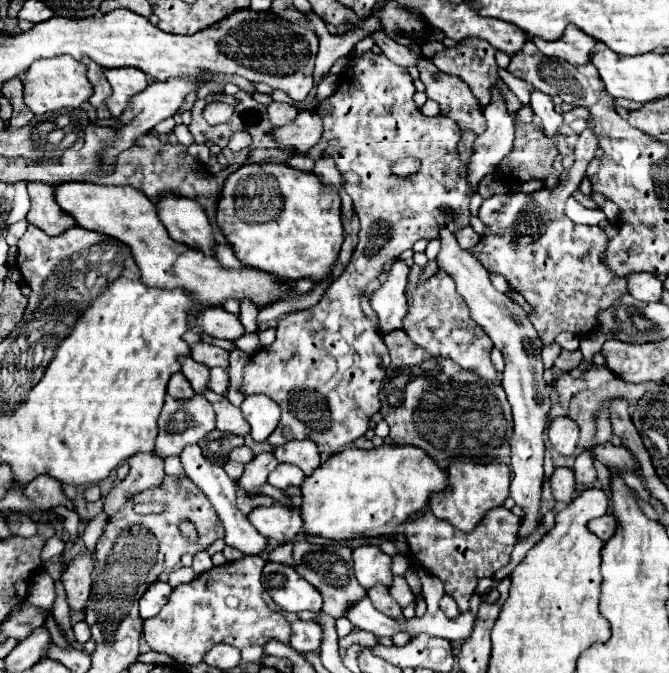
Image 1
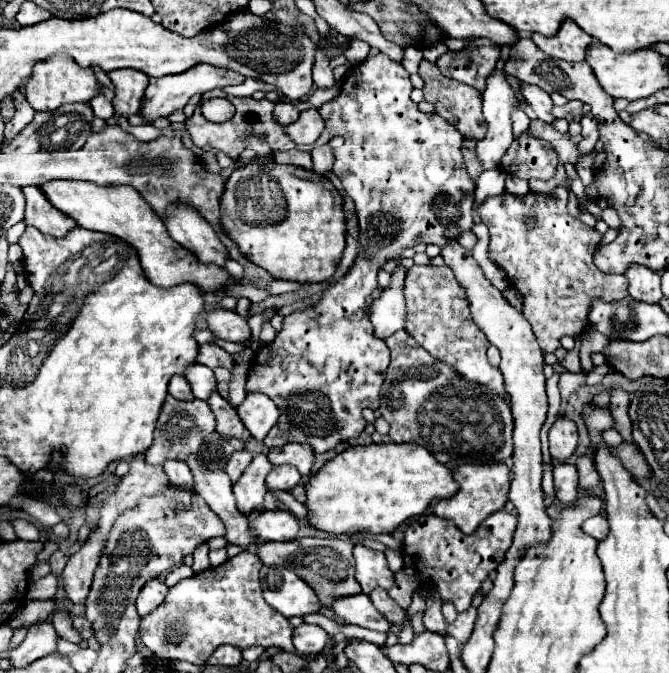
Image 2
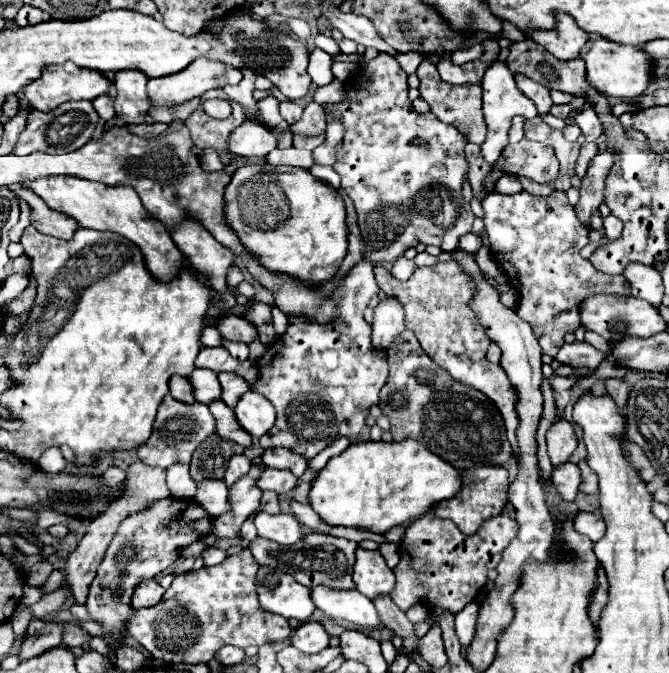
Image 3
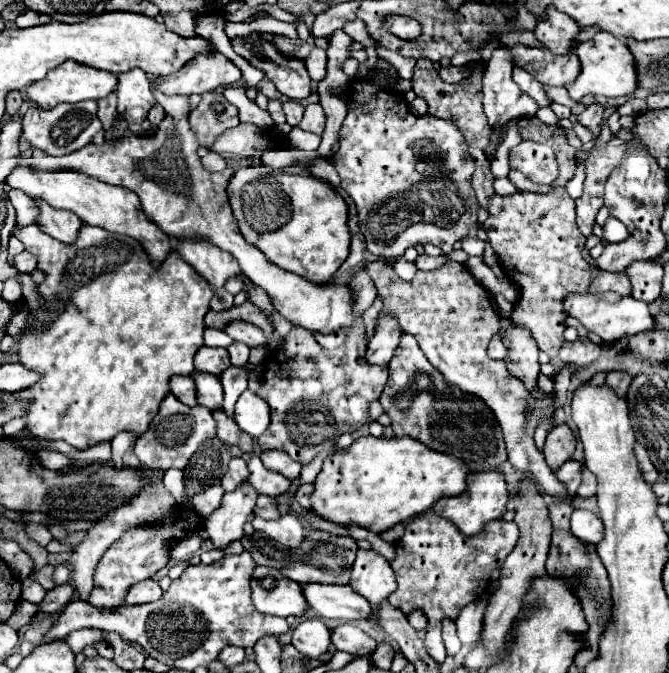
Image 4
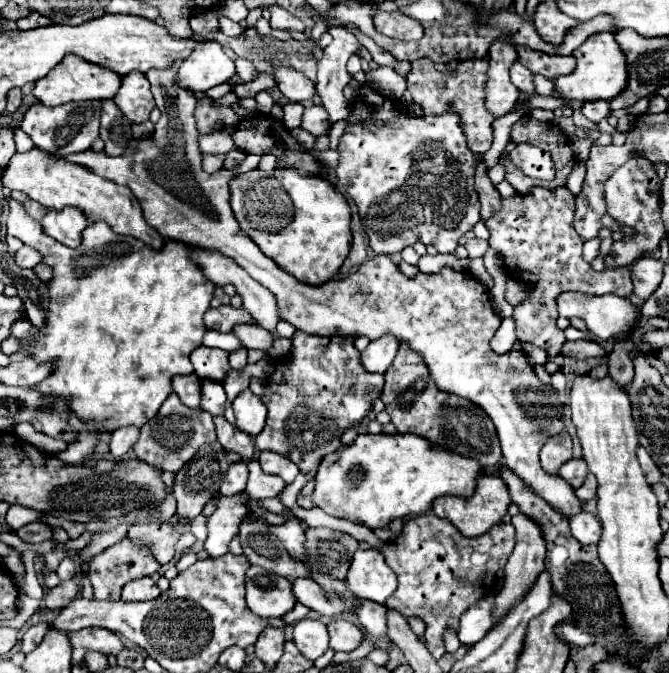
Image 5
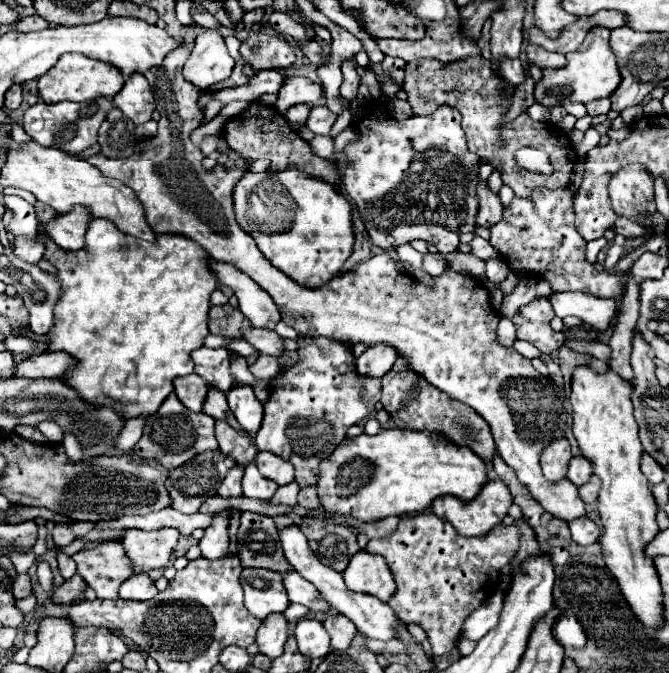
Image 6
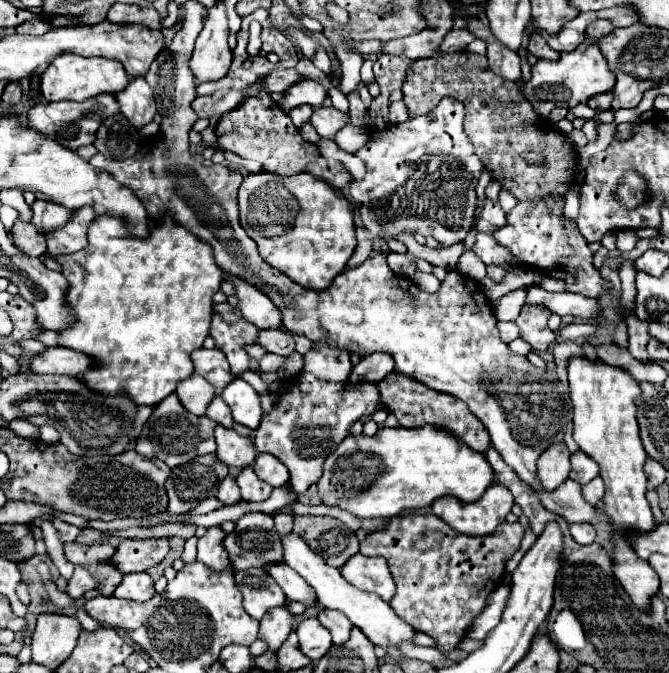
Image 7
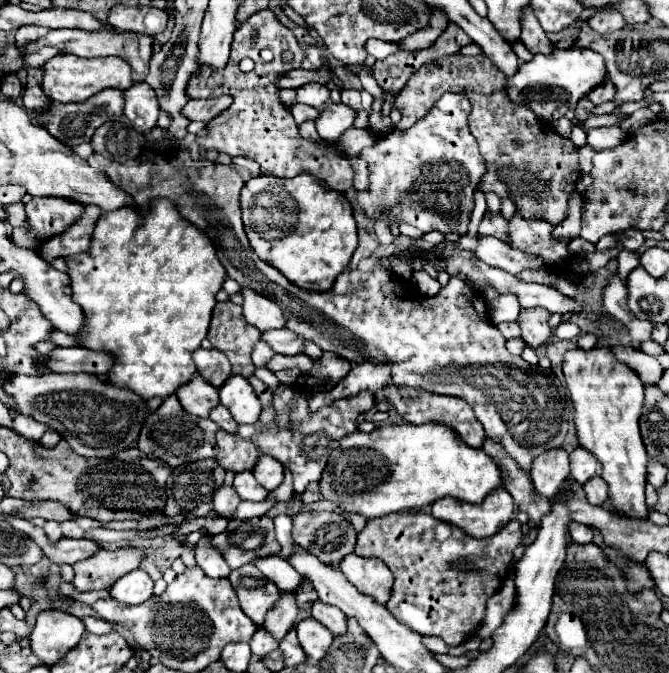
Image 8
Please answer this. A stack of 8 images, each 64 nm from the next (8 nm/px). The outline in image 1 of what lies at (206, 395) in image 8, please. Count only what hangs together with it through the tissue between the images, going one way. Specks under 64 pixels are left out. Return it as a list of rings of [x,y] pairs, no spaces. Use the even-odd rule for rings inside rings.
[[[176,372],[170,378],[170,382],[168,382],[168,394],[174,396],[174,398],[178,398],[178,400],[188,400],[188,398],[194,396],[192,386],[188,384],[188,380],[186,380],[186,376],[182,372]]]

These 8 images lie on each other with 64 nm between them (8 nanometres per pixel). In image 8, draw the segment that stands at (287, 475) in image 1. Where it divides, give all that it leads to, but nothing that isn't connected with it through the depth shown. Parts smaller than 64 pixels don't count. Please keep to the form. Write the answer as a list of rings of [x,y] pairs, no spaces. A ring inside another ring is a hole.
[[[238,472],[234,478],[234,488],[242,500],[250,502],[262,502],[270,494],[264,486],[260,486],[252,472]]]

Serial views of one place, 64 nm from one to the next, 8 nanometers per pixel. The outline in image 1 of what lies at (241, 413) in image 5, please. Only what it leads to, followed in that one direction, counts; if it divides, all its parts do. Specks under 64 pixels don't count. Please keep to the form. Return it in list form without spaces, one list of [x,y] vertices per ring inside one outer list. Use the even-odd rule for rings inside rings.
[[[252,394],[246,396],[242,402],[242,414],[250,424],[250,436],[256,442],[264,442],[268,440],[268,436],[276,430],[278,422],[280,422],[280,408],[274,400],[270,400],[268,396],[262,394]]]

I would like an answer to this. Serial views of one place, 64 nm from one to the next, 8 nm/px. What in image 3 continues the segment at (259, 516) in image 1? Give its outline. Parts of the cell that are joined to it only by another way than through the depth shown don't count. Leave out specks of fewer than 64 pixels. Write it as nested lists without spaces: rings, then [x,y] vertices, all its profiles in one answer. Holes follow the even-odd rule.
[[[260,512],[254,524],[258,528],[258,536],[274,540],[278,544],[296,544],[302,538],[302,526],[292,514]]]

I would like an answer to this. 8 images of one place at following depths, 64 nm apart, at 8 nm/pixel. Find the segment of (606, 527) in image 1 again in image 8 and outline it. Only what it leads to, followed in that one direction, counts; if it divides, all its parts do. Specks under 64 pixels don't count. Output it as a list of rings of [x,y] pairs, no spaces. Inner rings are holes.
[[[578,522],[570,524],[570,536],[572,536],[572,540],[576,544],[588,544],[588,542],[592,542],[592,534],[594,534],[592,528],[588,528],[584,524],[578,524]]]

